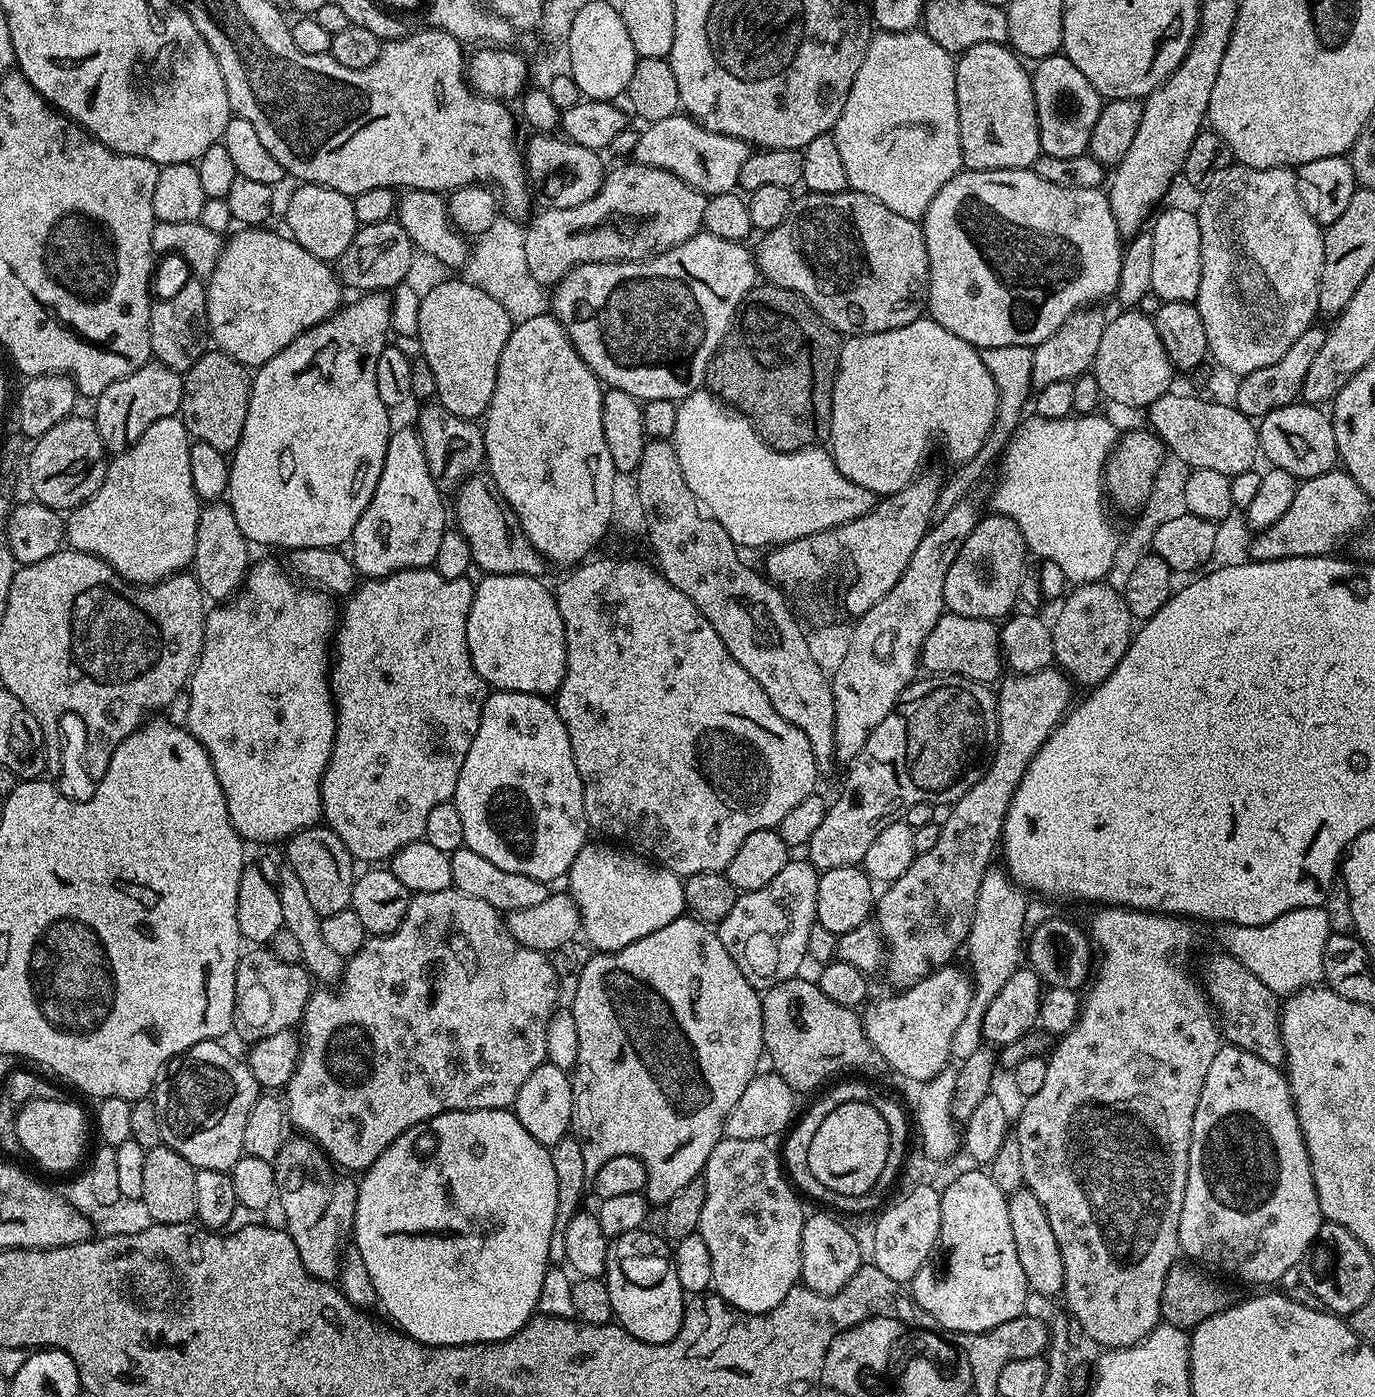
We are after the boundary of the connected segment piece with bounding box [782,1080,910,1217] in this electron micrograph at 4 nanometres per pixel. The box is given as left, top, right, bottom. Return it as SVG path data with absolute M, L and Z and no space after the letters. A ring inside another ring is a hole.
M848 1080L845 1084L836 1084L828 1093L825 1094L825 1096L818 1097L817 1100L805 1110L804 1117L802 1117L802 1112L799 1119L791 1125L790 1131L787 1135L783 1137L785 1140L784 1152L782 1148L782 1167L785 1173L790 1177L791 1183L795 1185L795 1187L799 1189L805 1197L808 1195L810 1199L817 1200L817 1202L820 1203L817 1205L823 1206L825 1209L831 1210L833 1213L843 1214L845 1217L848 1217L854 1215L855 1212L870 1211L872 1208L873 1197L867 1195L845 1198L842 1194L838 1194L834 1190L822 1186L822 1182L818 1182L814 1178L814 1174L810 1174L810 1162L808 1161L810 1142L814 1142L814 1134L818 1130L818 1126L822 1126L822 1118L826 1114L830 1114L830 1110L834 1110L846 1102L866 1102L870 1106L877 1108L882 1114L882 1118L886 1118L886 1126L888 1127L889 1132L893 1134L899 1134L899 1132L906 1131L908 1128L908 1120L910 1124L909 1113L907 1116L907 1114L904 1113L903 1106L900 1105L894 1097L887 1096L882 1089L875 1088L874 1085L867 1084L864 1080ZM840 1212L845 1212L845 1214Z

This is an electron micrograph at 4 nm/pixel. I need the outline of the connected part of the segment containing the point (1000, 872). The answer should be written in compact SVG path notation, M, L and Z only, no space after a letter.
M996 864L983 872L978 898L975 900L974 918L965 940L968 952L970 977L973 983L972 998L960 1026L952 1038L951 1057L958 1062L975 1057L984 1039L981 1034L982 1018L993 998L1002 990L1007 979L1020 967L1022 960L1022 928L1026 918L1025 891L1009 876L1009 873Z

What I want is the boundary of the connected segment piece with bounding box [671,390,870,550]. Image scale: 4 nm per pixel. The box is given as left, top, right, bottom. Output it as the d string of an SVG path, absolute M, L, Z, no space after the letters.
M707 390L691 392L685 400L677 403L676 409L678 410L678 422L674 422L674 434L671 441L676 446L678 466L682 466L682 478L686 478L686 486L690 486L690 490L696 495L697 500L710 513L711 519L718 521L730 534L730 538L741 549L761 548L761 550L764 550L769 546L785 544L791 540L813 536L819 532L828 532L832 528L839 528L841 524L844 524L848 520L857 520L869 507L870 493L862 486L858 486L858 482L850 482L850 478L843 476L836 469L836 461L832 459L831 455L825 449L823 452L823 447L813 446L811 448L803 448L797 452L779 452L778 450L774 450L758 435L756 428L752 425L752 421L747 420L745 416L739 415L736 409L725 407L717 397L713 396Z

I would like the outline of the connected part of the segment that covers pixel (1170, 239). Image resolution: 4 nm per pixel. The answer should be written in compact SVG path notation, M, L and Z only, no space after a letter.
M1168 208L1160 217L1158 216L1151 221L1153 224L1150 224L1150 231L1154 238L1152 292L1160 295L1161 301L1195 301L1198 294L1200 259L1202 258L1202 238L1198 230L1195 211L1187 212L1184 208Z

